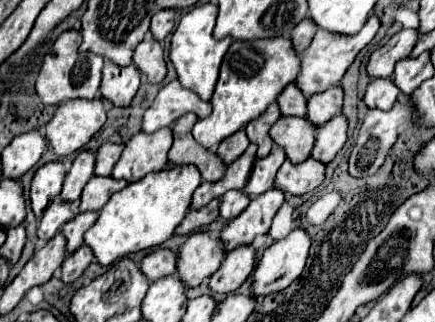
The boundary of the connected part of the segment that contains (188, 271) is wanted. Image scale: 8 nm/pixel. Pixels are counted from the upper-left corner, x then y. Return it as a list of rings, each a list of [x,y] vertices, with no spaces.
[[[203,231],[191,233],[189,239],[179,247],[177,275],[185,287],[197,287],[219,269],[223,257],[225,249],[221,249],[221,241]]]

